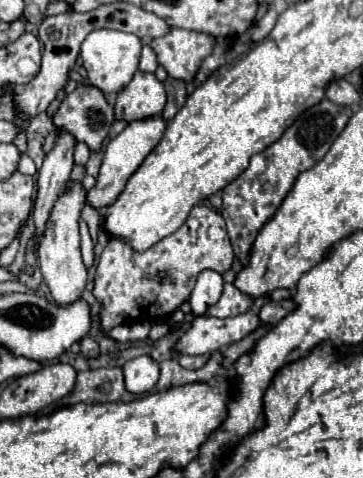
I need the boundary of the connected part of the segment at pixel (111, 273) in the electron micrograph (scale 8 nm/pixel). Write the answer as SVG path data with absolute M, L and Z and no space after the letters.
M196 204L186 222L170 236L156 242L144 252L136 252L128 242L110 238L104 248L94 276L94 296L102 302L102 328L110 332L114 326L132 320L160 320L180 308L190 296L192 284L202 270L224 272L234 258L232 244L226 232L226 222L220 212Z

